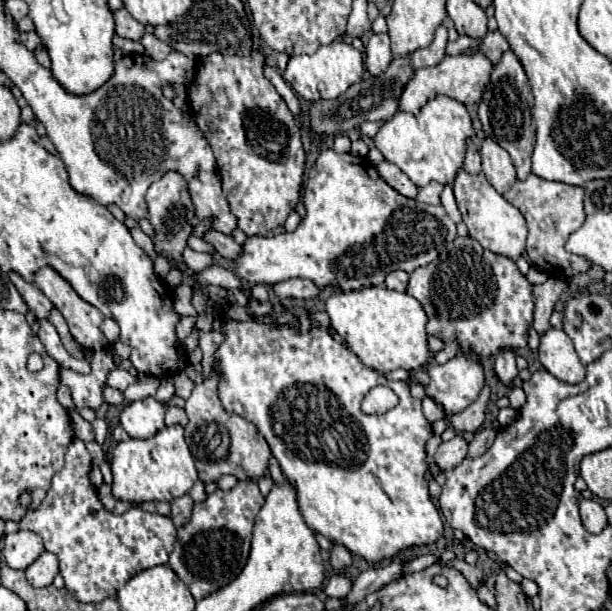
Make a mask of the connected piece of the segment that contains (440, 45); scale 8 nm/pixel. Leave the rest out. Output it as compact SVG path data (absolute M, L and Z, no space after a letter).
M442 25L438 31L436 31L436 37L434 41L424 47L424 49L418 49L410 55L410 63L414 69L420 69L420 67L432 67L432 65L438 65L444 55L446 55L446 43L448 43L448 33L446 33L446 27Z

